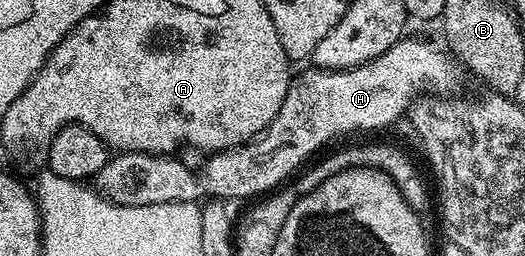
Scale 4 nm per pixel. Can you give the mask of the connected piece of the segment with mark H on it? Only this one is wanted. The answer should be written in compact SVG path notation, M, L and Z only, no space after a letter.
M403 37L396 45L392 45L392 49L380 53L380 57L359 67L350 67L346 71L309 69L310 71L304 72L303 75L295 74L284 97L284 105L280 105L280 113L276 113L276 117L257 139L243 143L241 147L232 147L229 151L213 152L197 169L191 164L183 163L181 158L173 154L149 155L139 151L114 153L104 165L104 169L100 169L100 173L94 175L92 186L99 195L109 199L111 203L120 203L125 207L139 207L153 203L156 205L198 203L205 200L207 196L223 201L231 201L230 199L250 201L255 197L265 196L283 186L303 165L309 164L311 162L309 159L314 154L317 156L323 149L334 145L329 143L334 143L337 139L352 134L353 131L378 131L381 127L392 126L401 115L403 118L409 112L411 103L427 93L434 97L449 96L453 92L450 90L458 83L460 67L441 46L439 47L426 39Z

